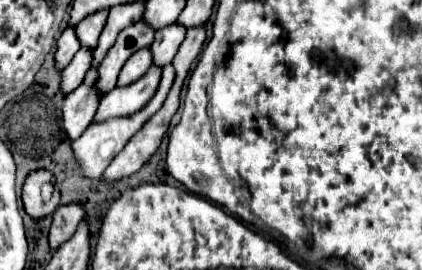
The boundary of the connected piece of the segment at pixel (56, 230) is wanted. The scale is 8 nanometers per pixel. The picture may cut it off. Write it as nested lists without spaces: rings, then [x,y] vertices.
[[[80,204],[58,206],[54,216],[52,216],[50,248],[56,250],[62,242],[66,242],[76,232],[76,226],[82,218],[84,218],[84,208],[80,208]]]

